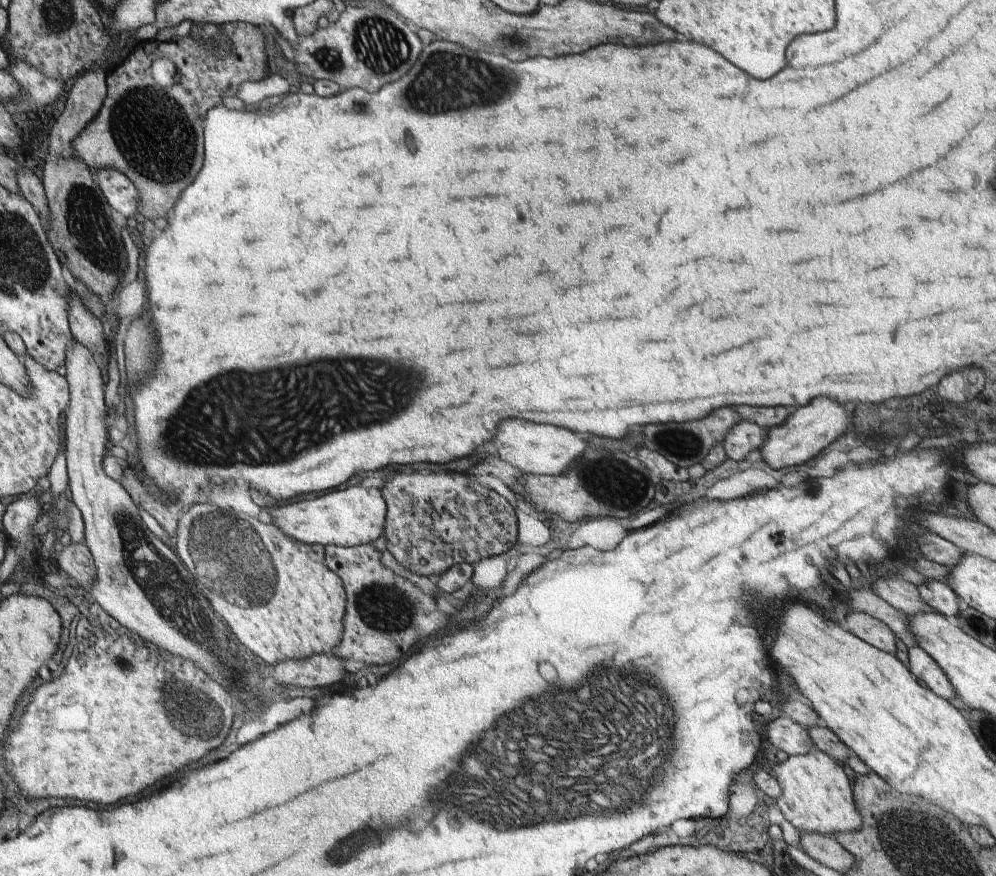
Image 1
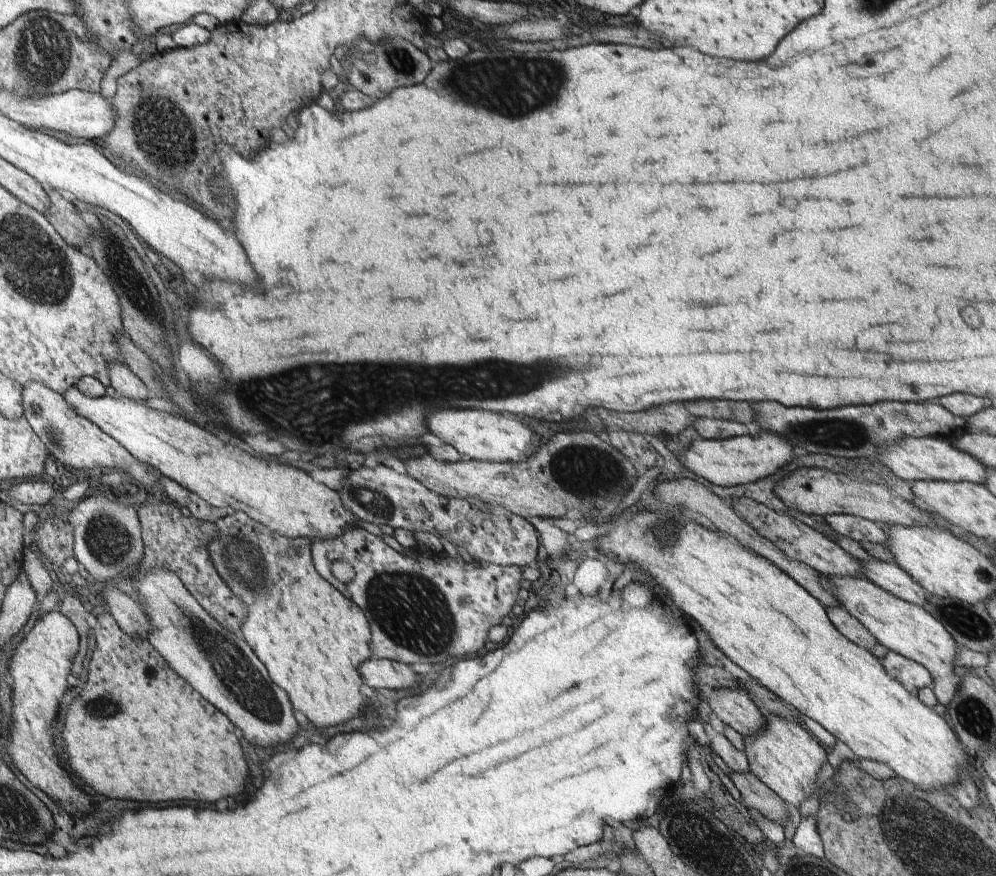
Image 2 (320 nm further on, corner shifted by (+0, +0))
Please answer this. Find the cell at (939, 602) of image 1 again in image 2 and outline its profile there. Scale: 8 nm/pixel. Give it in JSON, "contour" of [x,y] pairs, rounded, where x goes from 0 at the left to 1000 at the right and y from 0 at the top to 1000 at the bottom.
{"contour":[[[873,636],[869,642],[863,642],[867,646],[865,647],[867,658],[898,680],[926,694],[934,683],[932,676],[924,667],[919,666],[900,642],[888,642],[878,636]]]}

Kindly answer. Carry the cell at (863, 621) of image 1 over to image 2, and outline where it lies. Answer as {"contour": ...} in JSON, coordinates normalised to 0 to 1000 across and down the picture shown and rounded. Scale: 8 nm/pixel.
{"contour":[[[830,692],[828,697],[836,713],[857,735],[873,743],[882,734],[880,727],[876,726],[876,723],[846,692]]]}

